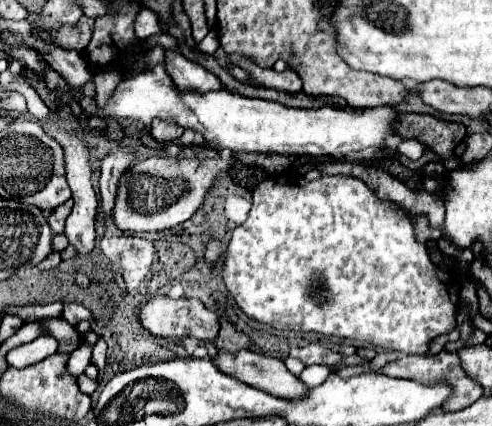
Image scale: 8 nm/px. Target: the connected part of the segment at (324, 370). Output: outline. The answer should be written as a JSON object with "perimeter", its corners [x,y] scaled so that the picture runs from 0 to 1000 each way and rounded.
{"perimeter":[[[632,857],[616,869],[608,890],[628,911],[638,911],[652,904],[671,876],[671,862],[665,857]]]}

